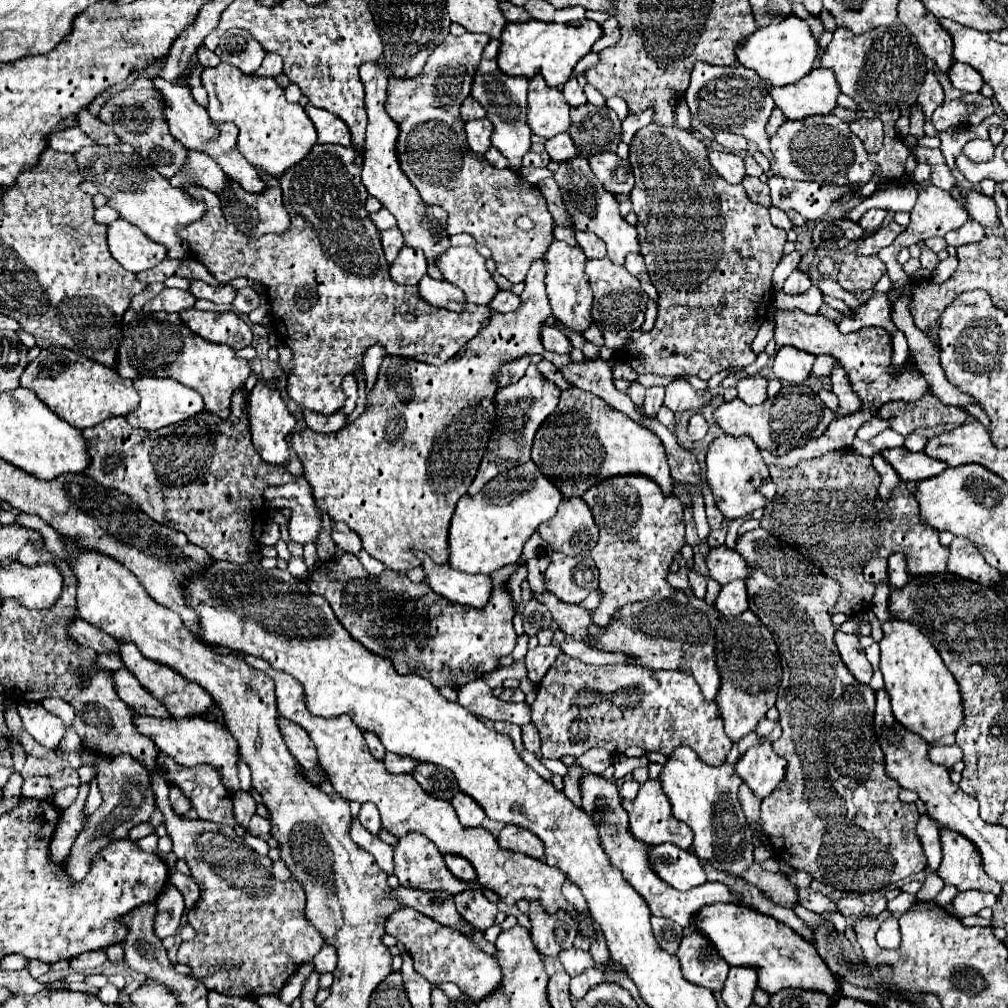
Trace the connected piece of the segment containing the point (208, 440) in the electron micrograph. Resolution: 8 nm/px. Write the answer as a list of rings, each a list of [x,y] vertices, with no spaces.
[[[246,387],[236,389],[232,411],[226,421],[222,421],[222,417],[214,417],[210,411],[202,411],[198,417],[190,417],[154,433],[130,427],[124,417],[110,417],[110,421],[102,421],[102,425],[84,429],[82,435],[92,459],[84,473],[108,489],[126,493],[148,517],[182,531],[194,545],[204,547],[212,557],[238,565],[248,563],[250,553],[260,547],[262,529],[270,519],[262,491],[266,487],[294,481],[294,475],[284,467],[266,465],[266,461],[258,457],[250,441],[250,415],[246,409],[248,395]]]

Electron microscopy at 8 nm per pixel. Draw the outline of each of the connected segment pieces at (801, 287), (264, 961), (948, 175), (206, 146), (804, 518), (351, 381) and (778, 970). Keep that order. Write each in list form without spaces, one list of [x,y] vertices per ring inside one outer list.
[[[792,271],[790,273],[790,277],[786,279],[786,283],[784,283],[784,293],[788,293],[788,295],[802,295],[806,289],[810,289],[810,285],[812,285],[812,281],[810,281],[810,277],[806,275],[806,273],[802,273],[802,271]]]
[[[156,775],[154,779],[154,791],[156,791],[156,807],[164,813],[164,825],[166,825],[166,831],[168,835],[172,837],[172,851],[178,853],[178,857],[184,857],[190,871],[192,871],[192,877],[194,881],[200,885],[200,899],[198,903],[194,905],[192,911],[188,911],[188,923],[196,929],[196,937],[192,941],[184,941],[180,943],[178,947],[178,963],[184,963],[192,969],[192,977],[202,981],[206,985],[206,989],[212,989],[216,993],[222,993],[222,995],[240,995],[240,997],[252,997],[252,999],[260,999],[264,995],[274,995],[274,997],[280,997],[280,989],[284,987],[284,983],[288,981],[288,977],[302,965],[302,963],[308,963],[314,959],[314,955],[320,951],[320,947],[324,945],[324,939],[320,937],[320,933],[310,925],[310,921],[306,921],[306,913],[304,913],[304,903],[306,903],[306,897],[304,897],[304,891],[302,891],[302,885],[298,885],[298,881],[294,879],[288,879],[288,881],[278,881],[274,875],[272,875],[272,859],[266,855],[258,855],[254,849],[250,849],[246,845],[246,841],[242,837],[236,835],[234,827],[226,827],[226,825],[218,825],[218,823],[210,823],[210,821],[192,821],[192,819],[186,819],[186,817],[178,817],[172,809],[170,809],[170,803],[168,803],[168,785],[166,781]]]
[[[932,165],[932,183],[944,191],[952,191],[952,189],[958,189],[956,185],[956,177],[952,175],[952,171],[948,169],[948,165]]]
[[[182,75],[178,77],[178,81],[164,81],[162,77],[152,77],[152,83],[156,87],[156,91],[162,95],[166,107],[164,107],[164,119],[170,127],[170,133],[186,147],[186,149],[196,149],[196,151],[204,151],[208,153],[218,165],[220,169],[236,179],[246,191],[252,193],[260,193],[264,189],[262,179],[258,177],[258,171],[254,169],[254,165],[250,165],[240,151],[236,149],[236,137],[238,137],[238,127],[234,123],[222,123],[216,125],[210,121],[210,115],[206,113],[206,109],[202,105],[198,105],[192,97],[192,89],[188,85],[188,79]]]
[[[850,447],[836,449],[814,461],[800,461],[794,469],[774,469],[774,465],[770,465],[770,477],[778,491],[774,501],[764,507],[760,523],[770,535],[792,543],[810,563],[818,565],[826,577],[838,581],[840,597],[832,609],[834,613],[856,615],[870,607],[874,585],[864,581],[862,567],[872,557],[904,553],[908,559],[908,575],[946,571],[948,547],[940,545],[936,529],[920,521],[918,503],[910,491],[908,499],[904,499],[908,505],[902,503],[902,499],[880,501],[880,517],[872,515],[870,509],[876,507],[880,475],[878,471],[868,471],[870,467],[874,467],[872,457],[856,455]]]
[[[347,375],[342,381],[342,389],[346,395],[345,405],[339,411],[342,411],[345,415],[349,415],[356,406],[358,398],[357,382],[352,375]]]
[[[718,903],[708,905],[698,913],[696,929],[714,943],[728,965],[744,965],[756,969],[758,987],[770,995],[786,987],[822,989],[822,993],[830,993],[830,999],[834,1001],[840,995],[838,979],[834,977],[834,973],[830,973],[830,969],[826,969],[820,955],[814,953],[816,949],[808,941],[804,941],[804,937],[800,937],[796,931],[776,921],[774,917],[768,917],[752,907]]]

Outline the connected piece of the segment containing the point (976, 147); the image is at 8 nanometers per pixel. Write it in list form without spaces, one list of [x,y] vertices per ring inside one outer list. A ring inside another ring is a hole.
[[[972,139],[966,143],[964,151],[962,151],[968,159],[972,161],[990,161],[994,157],[994,145],[992,141],[984,141],[984,139]]]

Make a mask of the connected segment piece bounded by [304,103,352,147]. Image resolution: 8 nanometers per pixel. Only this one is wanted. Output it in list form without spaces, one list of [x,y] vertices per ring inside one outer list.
[[[310,103],[304,109],[306,109],[308,117],[312,119],[316,131],[318,131],[318,143],[338,143],[344,147],[352,145],[348,125],[344,121],[340,121],[340,117],[328,113],[326,109],[318,109]]]

